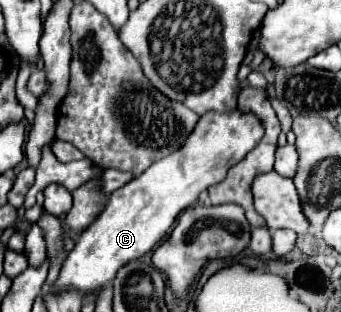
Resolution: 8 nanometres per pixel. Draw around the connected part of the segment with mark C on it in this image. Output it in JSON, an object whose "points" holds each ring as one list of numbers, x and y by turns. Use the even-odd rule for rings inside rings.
{"points":[[239,108,203,114,195,130,187,136,187,142,183,142,175,154,153,162,153,166,149,166,141,176,111,194,105,210,79,236,75,248,69,252,53,290,75,286,83,296,87,296,111,282,123,264,151,252,167,234,179,212,195,204,203,190,219,184,227,176,227,170,239,164,247,152,259,144,263,132,265,128,261,120]]}

